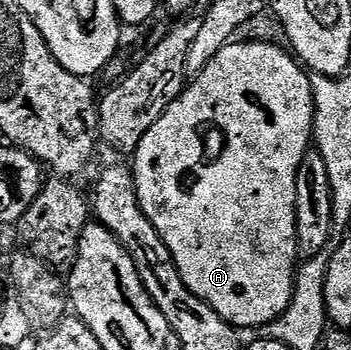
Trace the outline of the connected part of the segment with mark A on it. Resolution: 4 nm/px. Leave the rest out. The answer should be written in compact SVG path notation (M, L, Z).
M250 40L247 44L238 43L231 42L222 47L216 58L212 58L208 66L204 66L202 73L193 77L183 87L180 95L168 106L168 110L164 110L156 126L152 126L148 134L144 134L140 146L132 154L132 175L138 205L152 222L152 226L156 226L160 238L168 246L180 278L186 283L188 290L192 290L192 294L199 296L205 304L212 306L212 310L216 310L220 318L233 324L235 329L261 330L264 325L284 314L294 293L294 278L300 264L296 238L296 174L300 170L300 162L304 162L304 154L312 148L314 95L310 76L285 47L282 49L278 44L265 44L262 40Z

